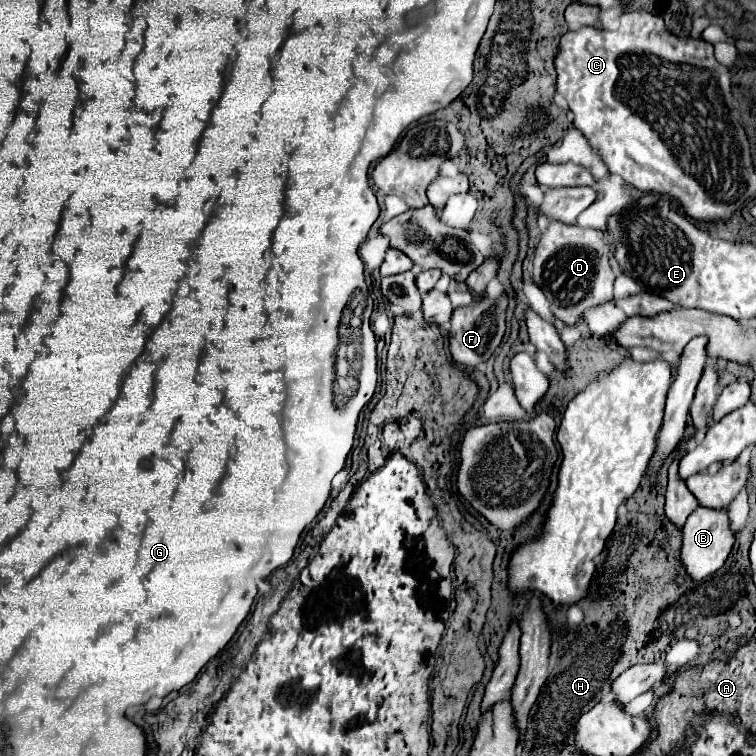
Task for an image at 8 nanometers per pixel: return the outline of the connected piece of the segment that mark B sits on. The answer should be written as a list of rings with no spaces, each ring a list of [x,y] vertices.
[[[701,504],[691,512],[683,526],[683,550],[681,560],[687,568],[687,574],[693,576],[693,580],[703,580],[711,572],[719,570],[723,562],[727,560],[731,548],[735,544],[735,530],[731,528],[727,510],[715,510],[715,508],[703,508]]]

